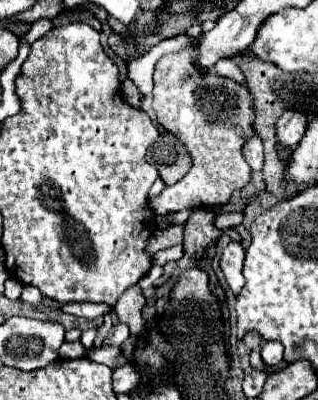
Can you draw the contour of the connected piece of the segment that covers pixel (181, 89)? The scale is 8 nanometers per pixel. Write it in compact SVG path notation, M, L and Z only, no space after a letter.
M188 51L164 55L154 71L154 111L158 125L176 135L192 157L190 171L172 187L150 199L156 215L180 209L220 209L230 201L233 192L244 188L251 169L242 157L242 145L252 135L254 99L246 87L224 77L196 75L194 55Z

